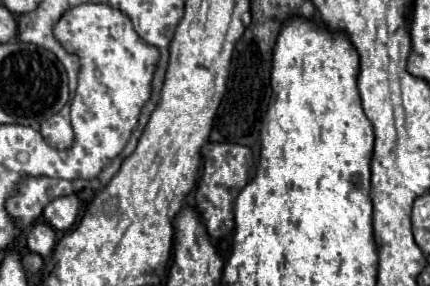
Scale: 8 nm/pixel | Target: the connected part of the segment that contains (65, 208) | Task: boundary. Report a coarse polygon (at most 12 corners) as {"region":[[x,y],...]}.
{"region":[[78,197],[54,199],[44,217],[54,229],[66,231],[78,215]]}

